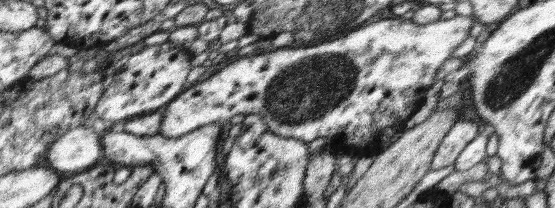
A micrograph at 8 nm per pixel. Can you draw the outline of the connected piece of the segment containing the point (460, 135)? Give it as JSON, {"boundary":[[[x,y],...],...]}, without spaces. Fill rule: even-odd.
{"boundary":[[[458,119],[441,140],[434,153],[431,170],[441,170],[453,166],[463,148],[478,134],[482,125],[472,120]]]}

